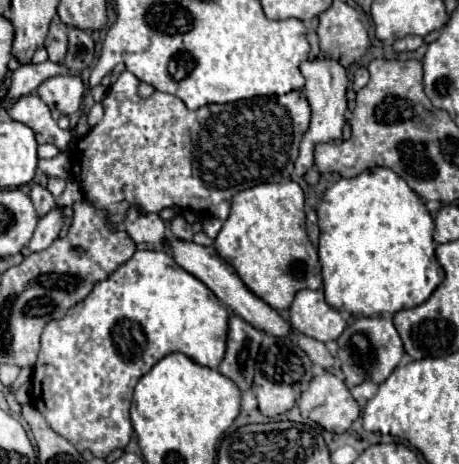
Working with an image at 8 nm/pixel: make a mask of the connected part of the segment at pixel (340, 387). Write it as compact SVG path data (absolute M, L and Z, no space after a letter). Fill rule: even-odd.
M330 372L312 378L306 392L302 392L298 408L304 418L314 420L334 434L346 432L360 416L360 406L352 398L344 380Z

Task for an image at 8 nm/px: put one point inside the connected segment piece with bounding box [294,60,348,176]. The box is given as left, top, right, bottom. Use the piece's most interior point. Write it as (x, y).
(326, 81)

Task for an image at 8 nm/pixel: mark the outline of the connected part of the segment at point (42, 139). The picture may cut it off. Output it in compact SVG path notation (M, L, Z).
M36 94L24 96L18 102L14 102L8 114L12 120L18 120L28 128L32 128L38 144L48 142L48 144L54 144L60 152L68 150L68 144L72 138L70 130L58 128L56 120L50 116L50 108Z

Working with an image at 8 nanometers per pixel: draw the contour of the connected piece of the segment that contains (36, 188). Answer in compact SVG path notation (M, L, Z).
M40 184L32 186L30 198L34 202L34 208L38 208L38 216L44 216L54 206L54 196L44 186L40 186Z

